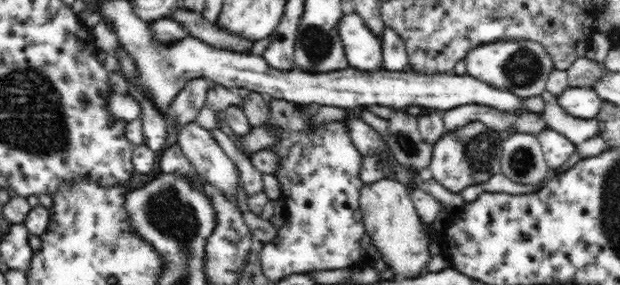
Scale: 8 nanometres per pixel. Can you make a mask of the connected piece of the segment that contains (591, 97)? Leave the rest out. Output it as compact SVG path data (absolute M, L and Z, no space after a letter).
M569 87L556 98L565 112L580 119L596 119L603 101L592 87Z

